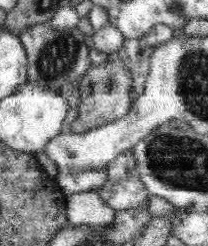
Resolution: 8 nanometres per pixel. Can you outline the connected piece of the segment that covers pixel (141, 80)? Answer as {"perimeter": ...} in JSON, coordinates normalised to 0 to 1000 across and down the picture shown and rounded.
{"perimeter":[[[755,93],[663,159],[601,154],[572,199],[572,248],[601,256],[606,285],[625,289],[625,317],[644,329],[639,415],[688,386],[707,301],[721,272],[716,240],[736,199],[837,154],[837,118]]]}

